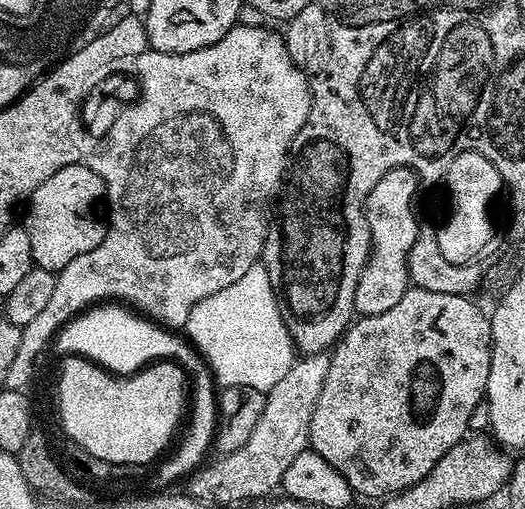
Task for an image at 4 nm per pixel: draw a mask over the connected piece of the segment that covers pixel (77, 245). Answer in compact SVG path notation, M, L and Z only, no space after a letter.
M76 163L61 167L57 175L49 175L37 191L26 202L27 222L25 228L29 235L29 248L33 251L35 265L41 269L58 271L65 263L93 251L107 233L101 206L105 201L105 190L101 175L91 169L90 164Z

